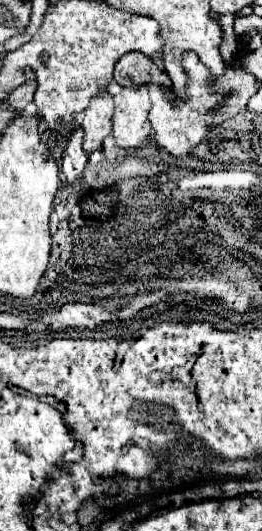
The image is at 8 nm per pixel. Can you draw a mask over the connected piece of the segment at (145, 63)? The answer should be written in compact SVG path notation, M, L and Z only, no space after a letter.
M139 52L125 54L115 68L115 82L119 86L141 86L141 84L159 84L167 90L171 90L171 80L167 74L163 74L155 62L151 62L147 56L141 56Z

